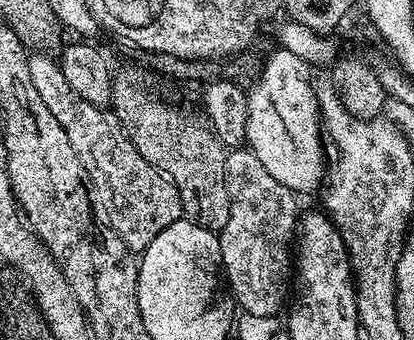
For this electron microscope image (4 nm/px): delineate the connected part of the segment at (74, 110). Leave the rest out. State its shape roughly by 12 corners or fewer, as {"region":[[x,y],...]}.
{"region":[[49,54],[31,82],[134,254],[182,219],[179,190]]}

